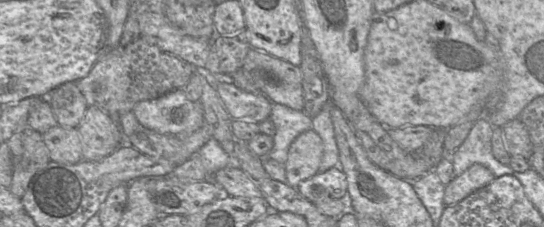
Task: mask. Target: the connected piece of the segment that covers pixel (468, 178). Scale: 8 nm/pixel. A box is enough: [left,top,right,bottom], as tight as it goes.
[444,164,495,206]

